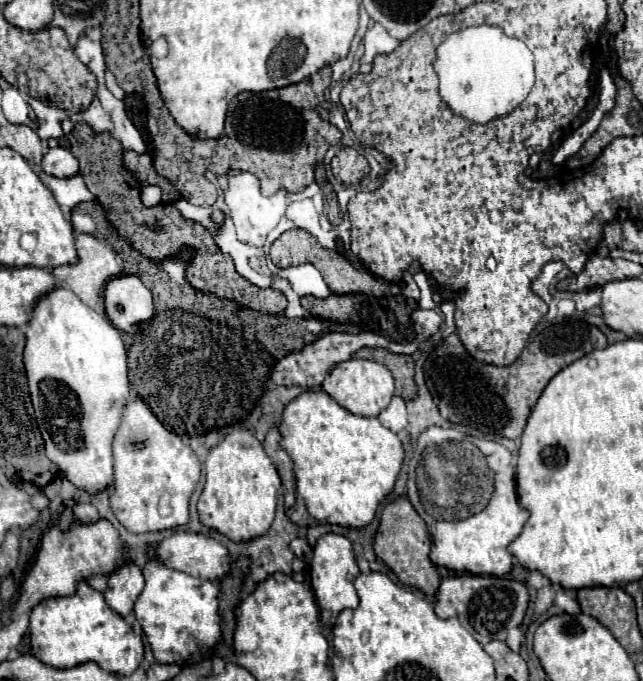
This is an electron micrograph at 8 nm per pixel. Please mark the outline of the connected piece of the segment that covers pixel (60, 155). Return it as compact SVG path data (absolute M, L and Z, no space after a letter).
M50 148L42 158L42 170L56 178L68 178L78 172L78 160L66 148Z

